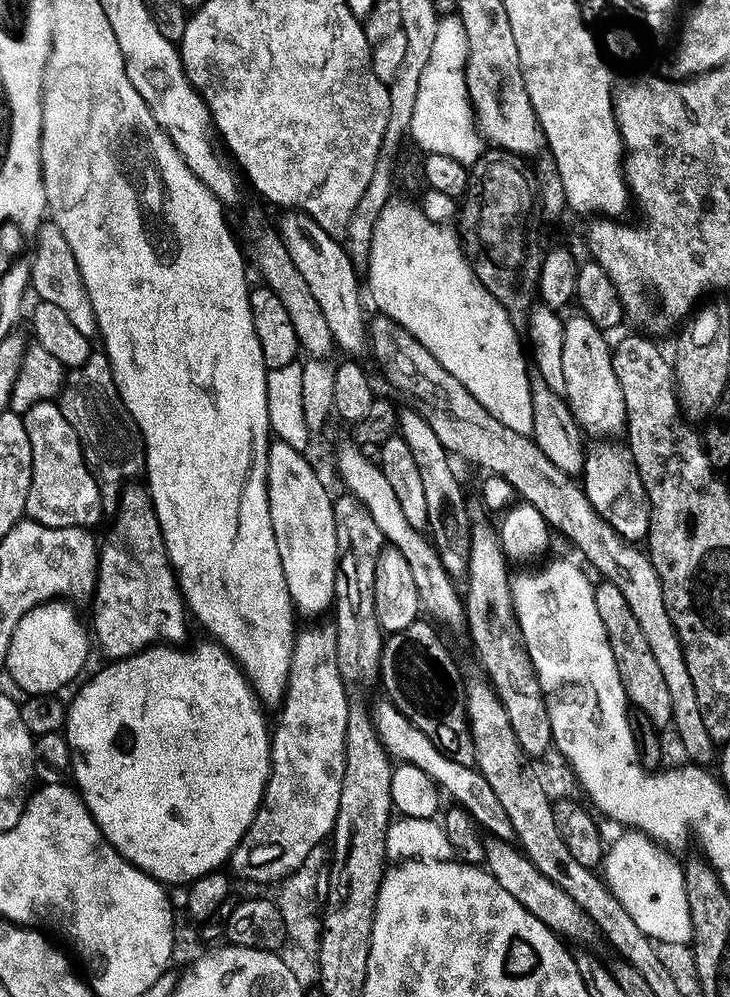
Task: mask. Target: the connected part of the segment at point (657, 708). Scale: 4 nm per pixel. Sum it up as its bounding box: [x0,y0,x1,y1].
[595,582,671,725]

